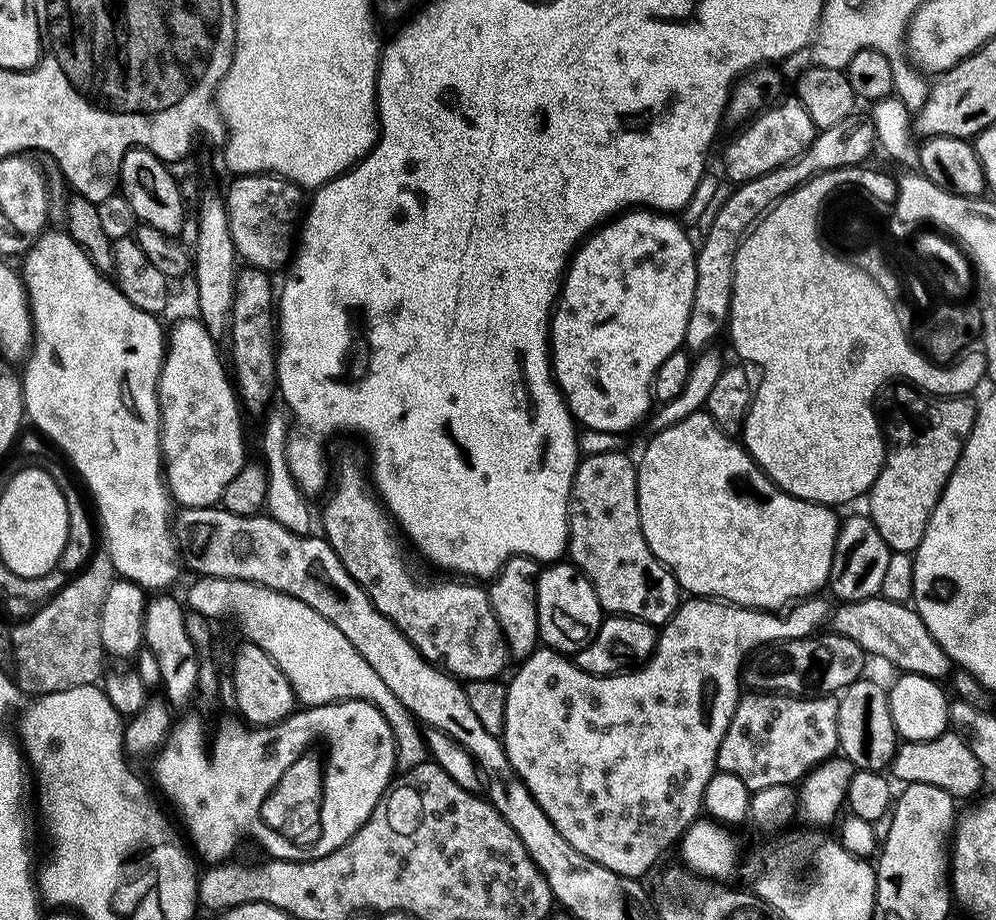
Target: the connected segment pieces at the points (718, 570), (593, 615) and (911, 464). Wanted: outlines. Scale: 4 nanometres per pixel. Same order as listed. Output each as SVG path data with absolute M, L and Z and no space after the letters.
M696 410L685 420L664 428L648 444L644 457L639 457L638 471L638 506L642 518L642 534L646 534L646 542L650 550L660 559L664 565L674 574L674 578L680 584L685 593L696 598L711 598L729 604L735 604L738 608L754 608L757 610L784 610L797 602L815 597L829 587L832 579L832 567L834 566L834 554L836 543L840 537L841 517L836 517L831 507L827 504L815 504L809 500L799 500L790 494L786 494L763 470L756 465L756 459L748 453L739 439L733 438L716 424L714 417L707 411Z
M556 562L543 569L544 573L539 573L536 589L538 590L538 618L540 619L540 638L553 652L559 652L562 656L574 658L600 632L600 627L604 625L606 613L603 606L598 602L598 594L594 594L594 586L585 578L571 562Z
M900 386L896 393L892 396L892 404L896 407L896 417L892 420L892 436L890 432L890 451L888 459L884 462L884 469L878 478L878 482L873 486L870 495L867 497L868 503L867 511L870 513L870 519L874 522L874 526L878 530L878 534L882 534L882 538L886 542L886 546L890 546L893 553L900 554L900 552L908 552L914 554L922 546L922 538L926 538L926 530L930 526L930 518L934 514L934 510L938 506L938 502L942 498L942 494L946 490L946 486L950 482L950 478L954 474L954 470L958 466L958 462L962 458L962 454L966 450L966 442L970 438L970 434L976 425L976 414L978 411L977 405L971 404L971 399L963 396L934 396L925 394L923 391L917 390L912 386Z

